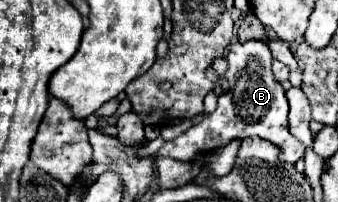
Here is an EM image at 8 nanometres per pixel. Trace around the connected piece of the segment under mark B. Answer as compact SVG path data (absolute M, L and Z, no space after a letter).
M248 40L248 42L234 42L228 46L228 54L226 54L226 60L228 60L228 70L226 70L226 86L228 90L224 90L220 96L218 96L218 108L208 114L200 124L192 126L190 130L186 130L184 134L180 134L178 138L166 142L156 154L158 156L170 156L170 158L178 158L178 160L192 160L196 152L210 152L214 148L220 148L220 146L226 146L232 138L248 138L248 136L258 136L258 138L264 138L264 140L270 140L272 144L276 144L282 154L280 154L280 160L284 162L298 162L302 156L304 156L304 146L300 142L296 142L296 138L288 132L288 100L286 100L286 90L282 88L282 84L274 78L272 74L272 62L274 62L274 56L268 48L266 42L262 40Z

